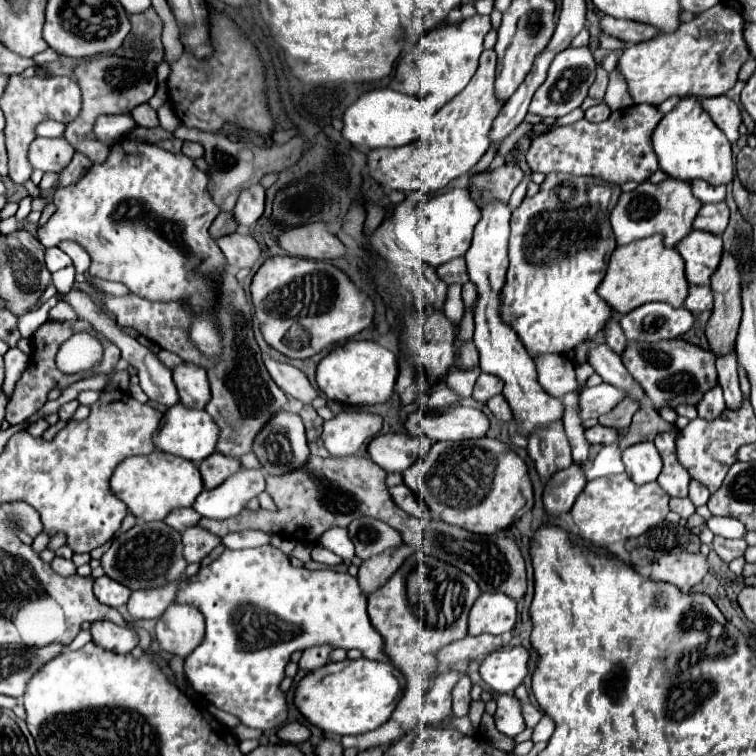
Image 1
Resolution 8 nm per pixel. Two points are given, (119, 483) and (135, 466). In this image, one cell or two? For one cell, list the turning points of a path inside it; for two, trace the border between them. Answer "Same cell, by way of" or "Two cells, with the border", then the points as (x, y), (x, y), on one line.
Same cell, by way of (130, 475)

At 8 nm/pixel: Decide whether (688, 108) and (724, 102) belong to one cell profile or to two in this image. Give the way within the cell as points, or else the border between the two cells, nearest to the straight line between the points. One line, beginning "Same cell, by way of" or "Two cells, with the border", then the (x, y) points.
Two cells, with the border (698, 98), (703, 111), (709, 114), (713, 123), (723, 130), (726, 138), (732, 144)

